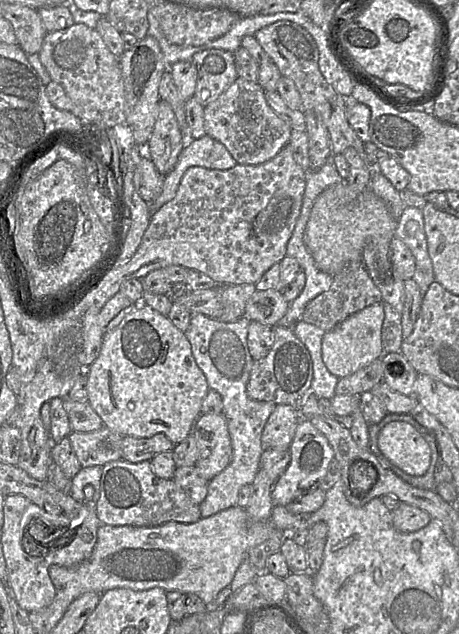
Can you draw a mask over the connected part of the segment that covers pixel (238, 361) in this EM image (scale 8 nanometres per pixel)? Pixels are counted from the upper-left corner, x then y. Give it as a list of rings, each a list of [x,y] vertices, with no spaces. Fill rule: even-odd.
[[[195,313],[192,314],[189,327],[185,331],[194,359],[204,373],[209,388],[222,397],[222,414],[227,420],[232,444],[230,463],[209,481],[207,496],[199,504],[201,517],[209,517],[237,506],[240,489],[253,483],[260,470],[261,455],[265,451],[261,442],[262,432],[268,417],[277,406],[273,402],[253,400],[247,394],[247,383],[253,365],[247,346],[250,322],[244,316],[232,322],[222,322]]]

